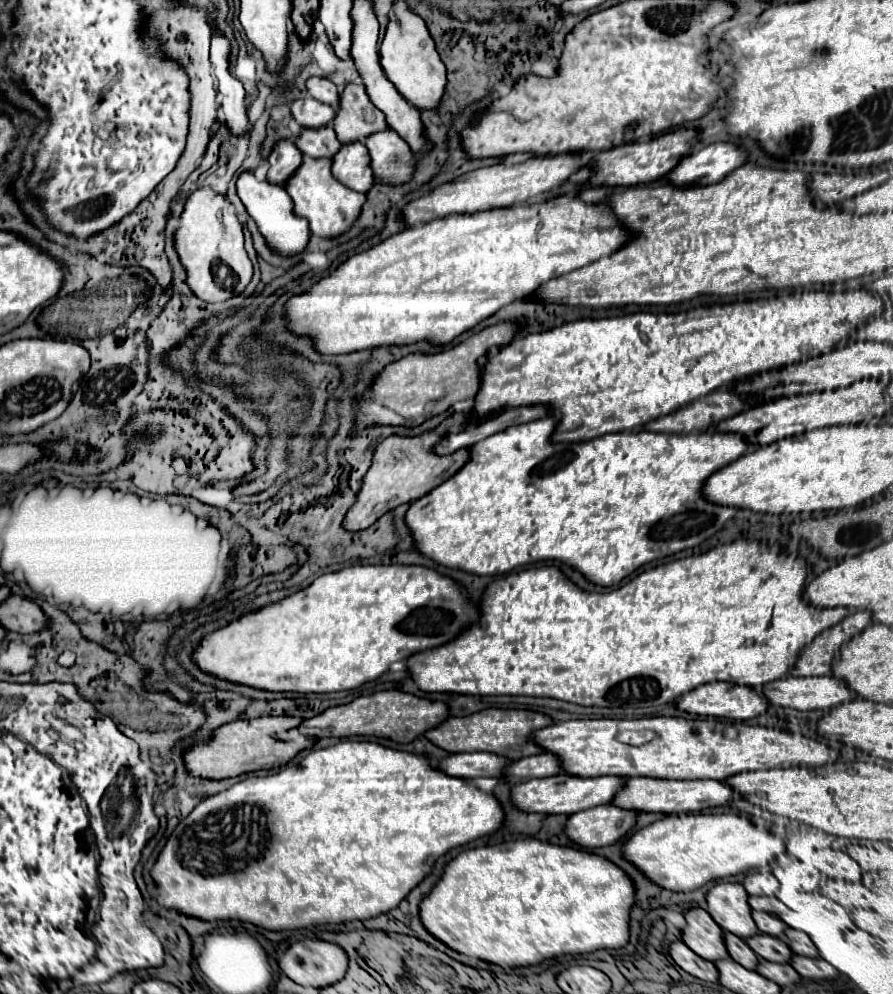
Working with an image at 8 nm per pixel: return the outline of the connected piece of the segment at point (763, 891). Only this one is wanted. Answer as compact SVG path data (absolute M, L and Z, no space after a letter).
M762 872L748 874L748 876L744 878L742 886L744 886L746 892L752 894L752 896L766 896L766 894L772 894L772 892L776 890L776 882L774 882L770 876L762 874Z

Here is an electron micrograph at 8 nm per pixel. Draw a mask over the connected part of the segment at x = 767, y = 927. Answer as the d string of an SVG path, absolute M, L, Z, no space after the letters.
M756 910L752 912L752 918L754 918L754 922L756 922L756 926L758 926L760 932L764 932L768 936L774 936L774 938L782 938L784 936L786 924L780 918L770 916L768 912L756 912Z

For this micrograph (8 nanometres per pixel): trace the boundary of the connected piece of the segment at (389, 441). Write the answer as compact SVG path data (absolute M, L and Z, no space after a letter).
M456 412L446 422L442 422L434 432L426 432L416 438L390 436L384 442L380 442L374 452L372 466L362 478L362 488L356 494L356 502L350 506L350 510L342 520L342 528L348 532L364 530L372 526L386 512L394 510L396 506L408 504L412 500L418 500L420 496L428 494L432 488L442 484L446 478L450 478L454 472L458 472L458 468L462 468L462 464L468 460L468 450L462 448L450 456L436 456L432 452L432 446L440 438L444 438L444 434L452 426L466 426L466 422L468 422L468 412Z

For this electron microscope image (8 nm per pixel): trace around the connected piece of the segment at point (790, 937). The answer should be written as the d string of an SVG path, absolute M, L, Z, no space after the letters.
M788 928L788 930L786 930L786 944L790 946L790 950L792 950L794 954L808 956L808 958L818 956L818 950L816 950L814 942L810 940L810 936L804 934L804 932L798 932L798 930L794 930L794 928Z

